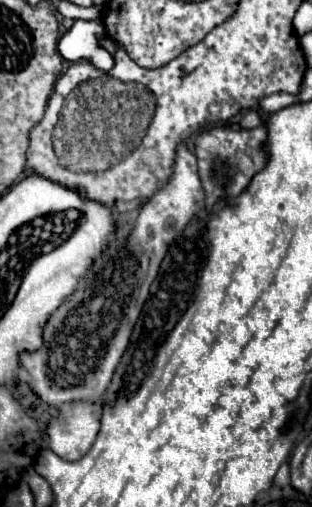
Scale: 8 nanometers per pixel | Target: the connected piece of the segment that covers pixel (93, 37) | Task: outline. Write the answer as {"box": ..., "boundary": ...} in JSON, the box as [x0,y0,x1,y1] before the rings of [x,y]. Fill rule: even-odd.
{"box":[58,20,114,70],"boundary":[[[76,20],[60,38],[58,52],[66,60],[88,60],[98,70],[110,70],[114,58],[100,46],[104,36],[102,20]]]}

